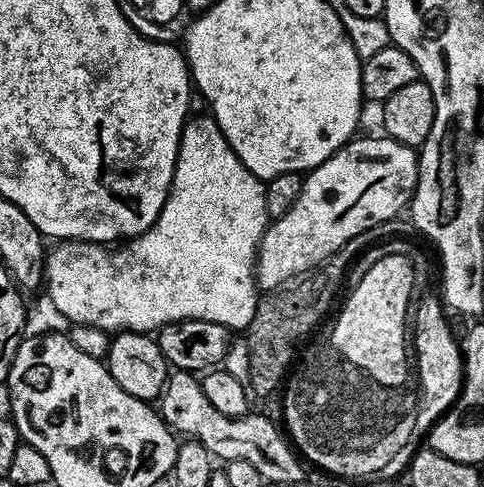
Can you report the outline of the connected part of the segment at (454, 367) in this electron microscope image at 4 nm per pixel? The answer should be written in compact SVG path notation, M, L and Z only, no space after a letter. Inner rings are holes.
M426 305L420 311L415 327L417 333L417 350L415 349L416 377L419 379L419 405L417 407L418 419L424 423L432 424L437 421L438 411L444 412L457 401L463 385L463 355L449 322L436 310ZM432 408L439 408L434 411Z

